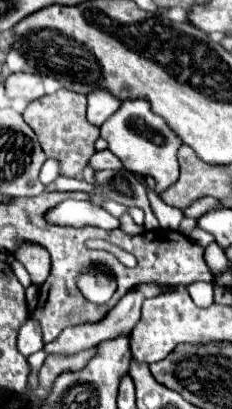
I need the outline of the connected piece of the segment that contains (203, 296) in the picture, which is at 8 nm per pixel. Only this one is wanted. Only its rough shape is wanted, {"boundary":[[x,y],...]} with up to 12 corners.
{"boundary":[[194,282],[188,286],[190,298],[200,308],[214,302],[210,282]]}

